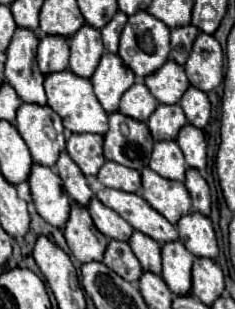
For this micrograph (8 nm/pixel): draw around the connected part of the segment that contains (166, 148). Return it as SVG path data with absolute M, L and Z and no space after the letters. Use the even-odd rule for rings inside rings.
M157 141L149 167L171 181L183 181L187 171L185 157L181 155L181 147L177 147L175 141Z

